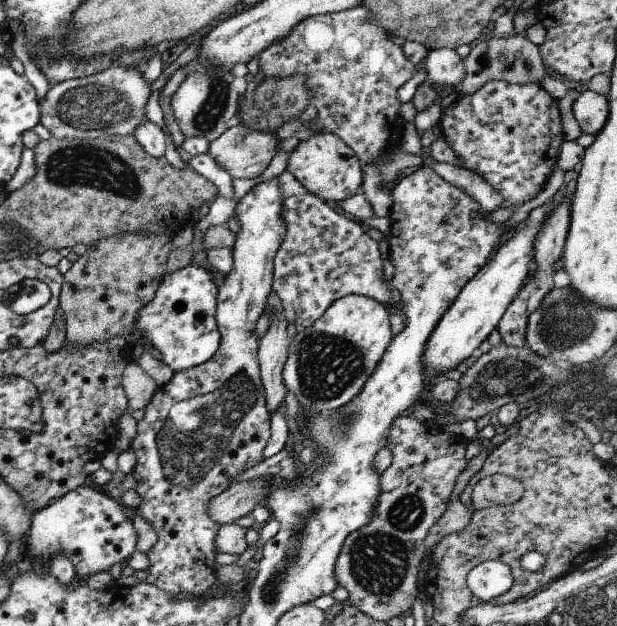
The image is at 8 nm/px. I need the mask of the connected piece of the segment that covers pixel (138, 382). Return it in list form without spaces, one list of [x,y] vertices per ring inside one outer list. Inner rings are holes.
[[[129,360],[125,366],[121,375],[121,386],[129,410],[143,409],[144,406],[147,406],[158,388],[153,378],[149,378],[134,360]]]

